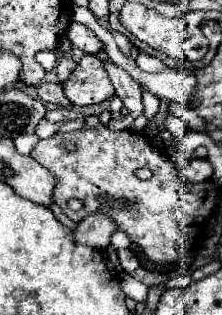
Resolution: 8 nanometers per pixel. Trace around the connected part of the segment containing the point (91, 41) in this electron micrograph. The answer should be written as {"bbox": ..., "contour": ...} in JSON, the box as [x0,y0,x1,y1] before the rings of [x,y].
{"bbox":[66,21,102,55],"contour":[[[72,21],[70,27],[68,27],[68,31],[66,31],[66,37],[72,41],[72,45],[76,45],[78,49],[82,49],[84,53],[96,55],[96,53],[102,49],[100,39],[92,33],[92,29],[88,29],[88,27],[82,25],[82,23]]]}

